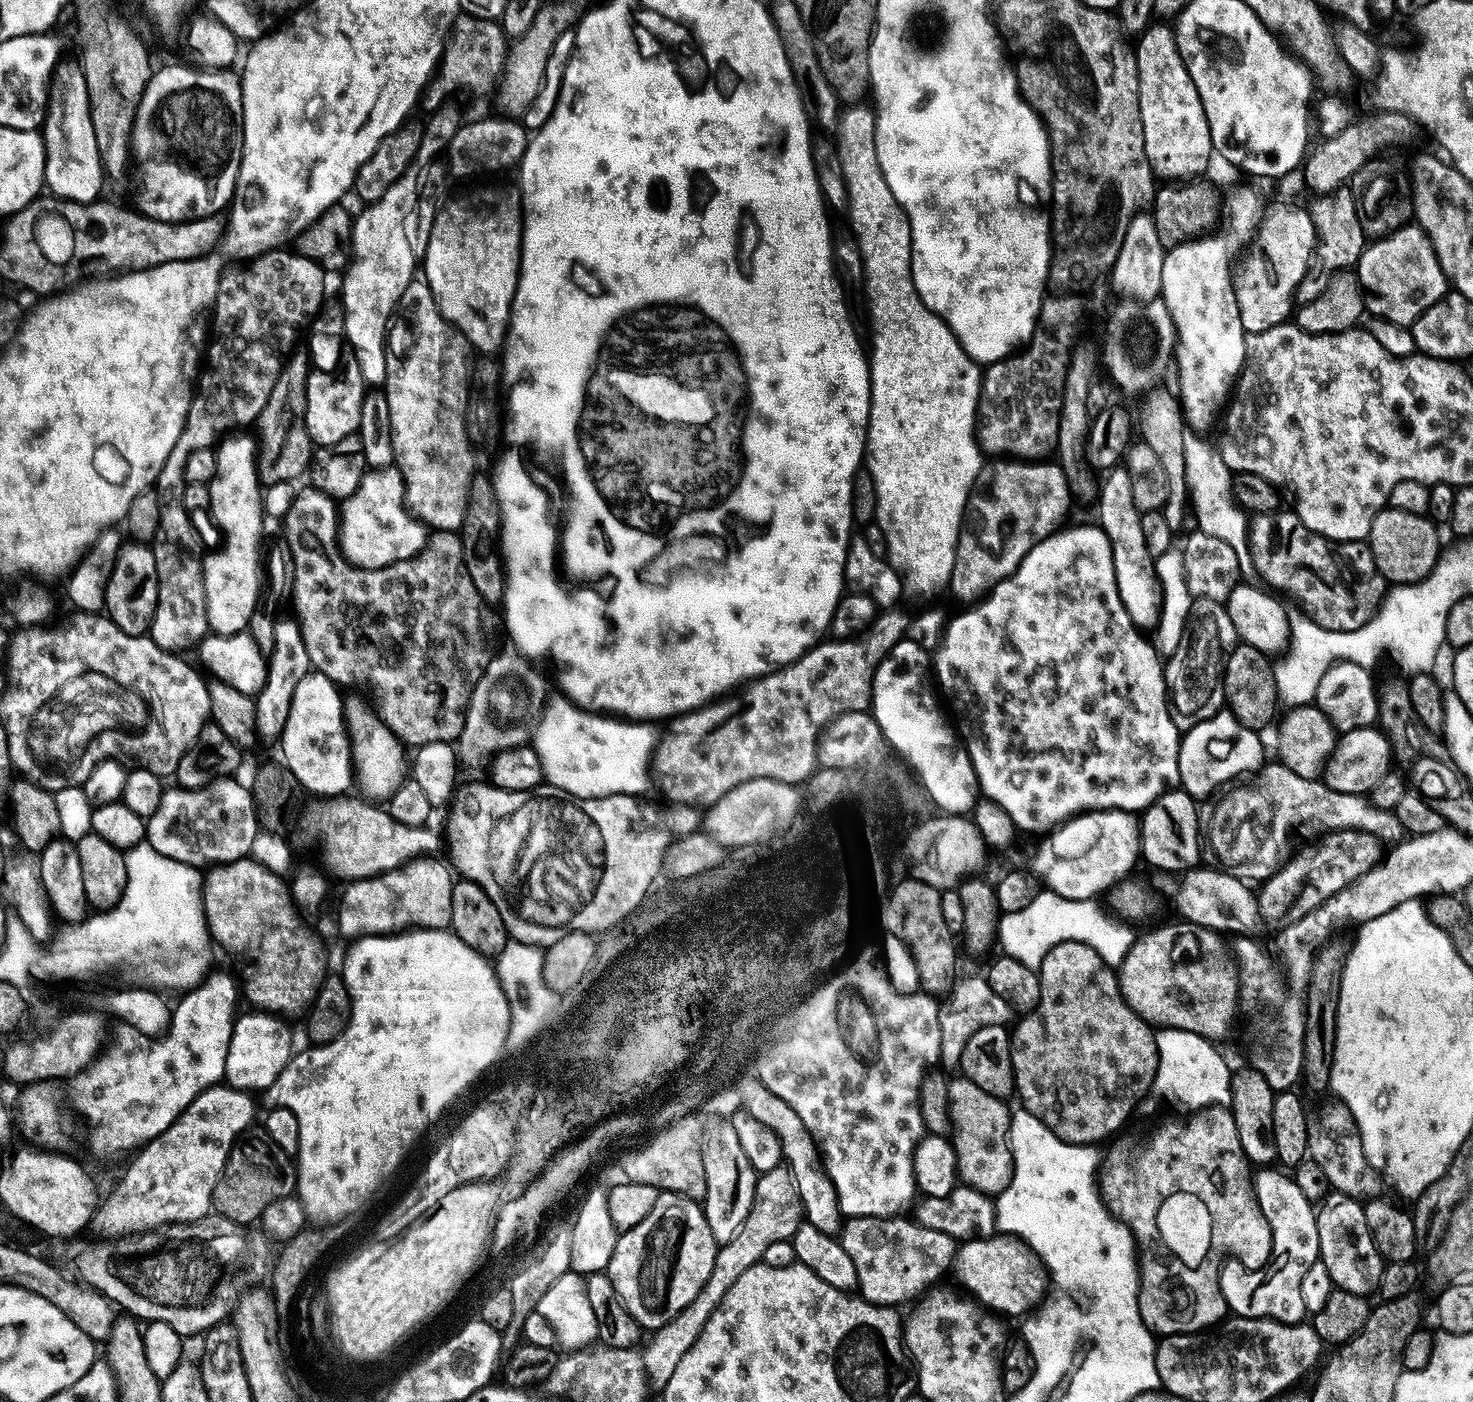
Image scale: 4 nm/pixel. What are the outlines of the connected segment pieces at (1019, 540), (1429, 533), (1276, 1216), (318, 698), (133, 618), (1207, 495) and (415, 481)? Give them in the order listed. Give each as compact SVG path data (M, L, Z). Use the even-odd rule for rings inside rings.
M996 458L988 463L981 467L968 496L956 543L956 565L952 571L950 592L964 606L987 597L995 584L1012 576L1036 542L1060 526L1068 503L1074 500L1070 481L1059 463L1019 458Z
M1384 508L1372 519L1367 546L1385 581L1392 584L1412 584L1427 581L1430 570L1440 559L1442 543L1437 525L1427 515L1406 514L1406 510Z
M1260 1170L1254 1176L1256 1204L1262 1210L1272 1235L1272 1259L1262 1268L1245 1268L1231 1258L1220 1269L1220 1293L1228 1304L1229 1313L1259 1320L1277 1320L1283 1324L1299 1324L1306 1316L1302 1302L1302 1274L1320 1255L1318 1246L1317 1209L1313 1201L1298 1190L1291 1175Z
M310 670L294 686L294 702L290 702L290 718L282 730L278 747L282 762L294 774L297 785L308 792L325 797L343 796L354 784L352 746L348 743L348 725L344 723L344 700L337 681L326 674Z
M128 542L128 545L121 550L116 556L116 565L111 565L110 571L107 573L104 581L104 607L108 619L114 622L114 626L118 626L118 630L122 630L126 634L134 634L135 636L145 635L151 629L152 619L156 613L158 606L158 570L154 562L154 554L151 547L144 542Z
M1196 430L1185 431L1183 437L1183 457L1185 459L1185 486L1188 488L1190 497L1191 515L1196 515L1195 527L1199 531L1214 538L1226 542L1237 555L1239 571L1241 573L1253 571L1252 555L1248 553L1248 534L1246 531L1246 520L1242 515L1241 509L1234 506L1231 499L1226 498L1226 490L1231 489L1234 483L1234 474L1222 462L1219 451L1212 448L1203 440L1201 433ZM1225 496L1225 500L1224 500Z
M414 278L410 286L402 290L398 315L388 329L384 357L386 378L382 391L386 402L390 402L390 430L396 455L394 466L404 479L404 502L408 511L429 529L456 532L462 526L466 514L470 482L478 472L476 456L472 453L474 445L466 430L474 349L468 339L440 313L427 280Z

